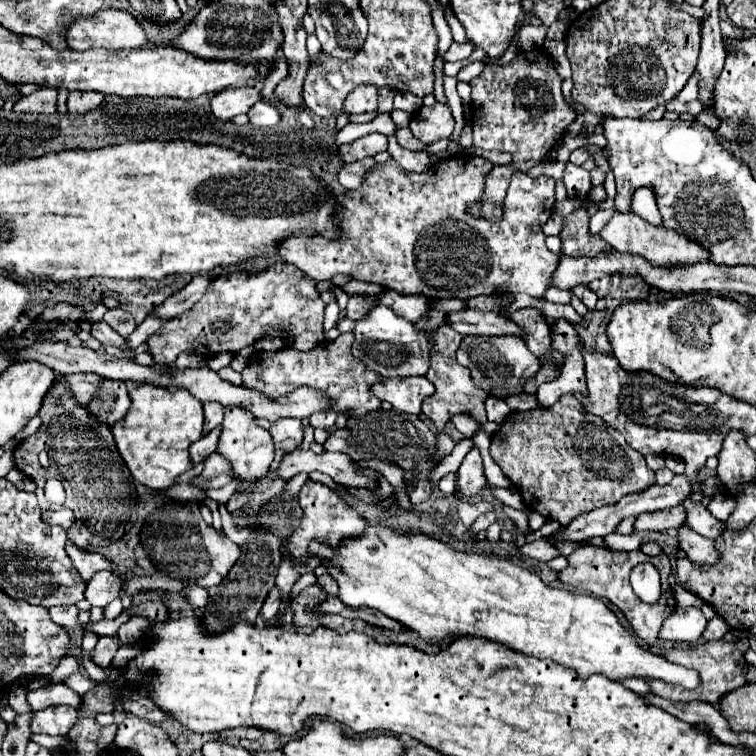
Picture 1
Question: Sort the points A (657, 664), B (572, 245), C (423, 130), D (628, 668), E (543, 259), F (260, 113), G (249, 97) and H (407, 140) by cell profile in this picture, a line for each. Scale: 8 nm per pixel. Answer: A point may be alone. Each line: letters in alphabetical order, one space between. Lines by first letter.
A D
B
C
E
F
G
H

